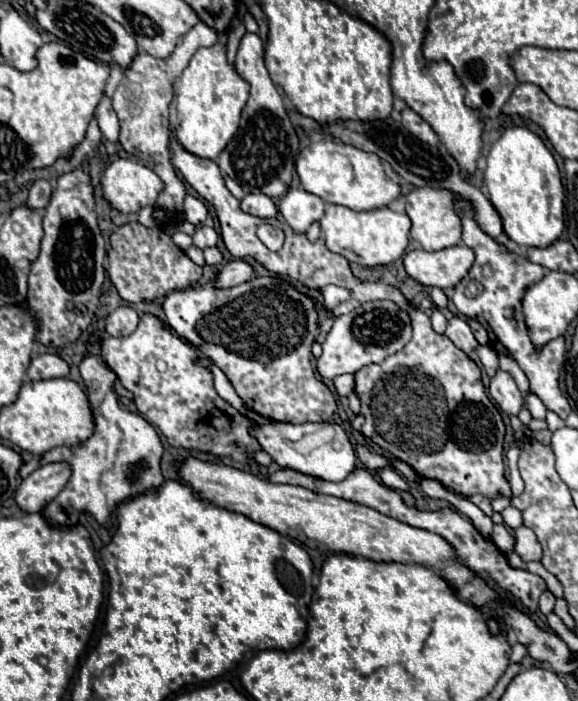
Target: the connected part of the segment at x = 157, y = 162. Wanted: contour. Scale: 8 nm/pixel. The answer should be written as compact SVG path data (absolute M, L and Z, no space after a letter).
M199 22L195 24L181 40L181 44L175 48L175 52L169 58L153 58L149 54L139 54L131 68L123 72L123 80L119 88L113 94L113 110L117 112L121 134L119 142L123 148L137 156L143 162L149 162L157 176L163 180L165 190L157 198L157 208L165 208L169 214L183 212L183 200L185 200L185 186L175 174L175 168L169 160L167 144L169 144L169 104L173 100L173 82L183 72L189 60L201 46L213 46L217 42L217 32L209 28L207 24Z

